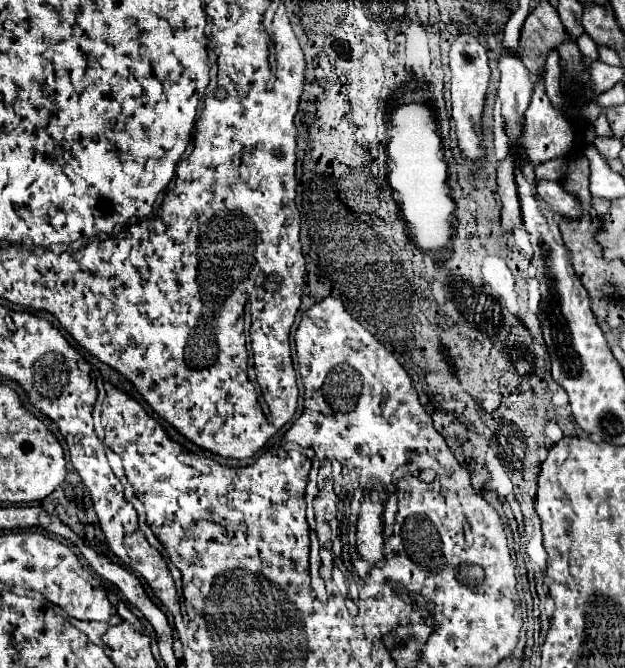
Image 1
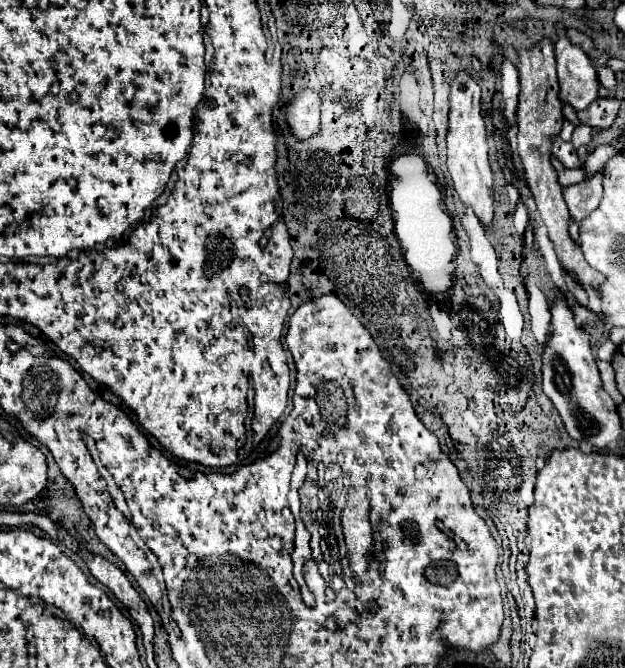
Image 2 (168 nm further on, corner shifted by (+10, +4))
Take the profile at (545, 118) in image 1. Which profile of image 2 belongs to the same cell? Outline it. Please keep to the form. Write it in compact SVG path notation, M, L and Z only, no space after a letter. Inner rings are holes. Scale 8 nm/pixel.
M560 136L552 138L552 154L566 166L566 168L578 168L578 156L576 156L576 148L570 142L564 142Z

